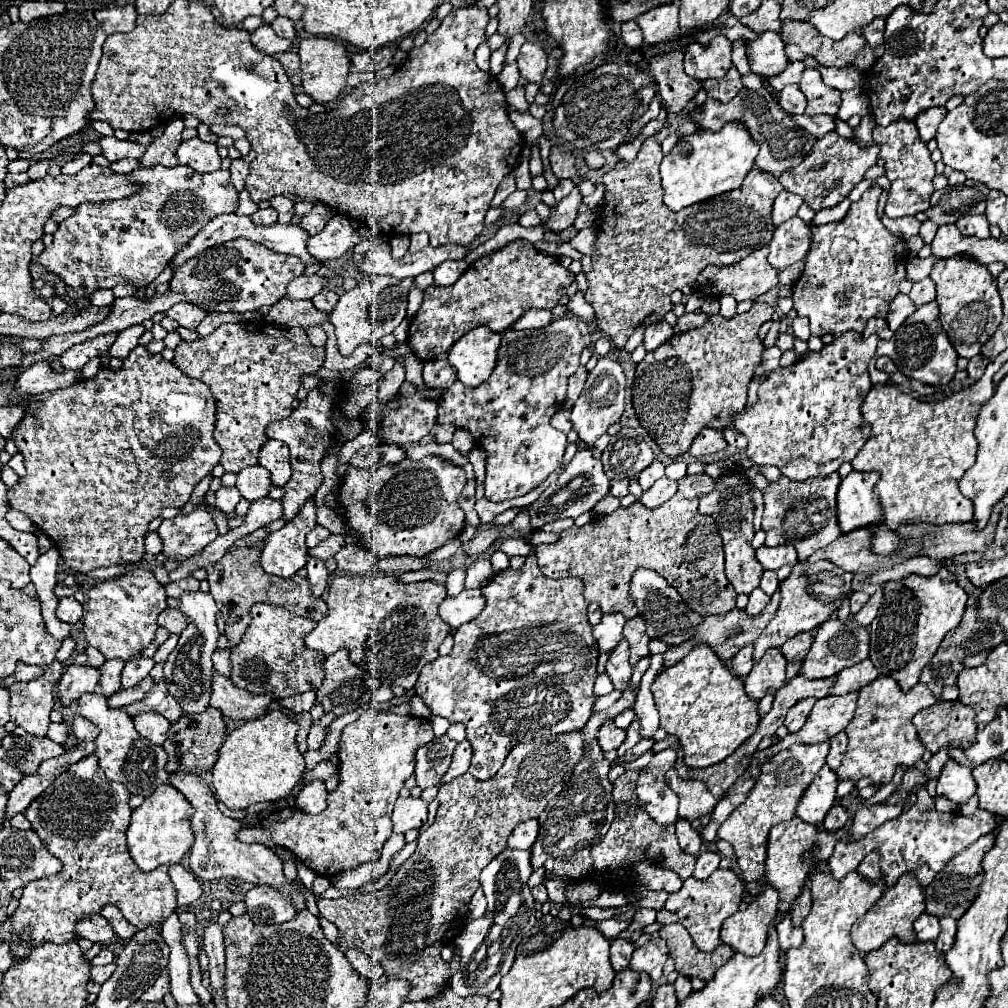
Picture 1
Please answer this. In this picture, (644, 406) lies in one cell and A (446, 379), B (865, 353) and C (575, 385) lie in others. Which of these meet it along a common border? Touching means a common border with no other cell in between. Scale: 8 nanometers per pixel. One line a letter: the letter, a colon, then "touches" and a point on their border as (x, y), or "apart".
A: apart
B: touches (715, 427)
C: apart

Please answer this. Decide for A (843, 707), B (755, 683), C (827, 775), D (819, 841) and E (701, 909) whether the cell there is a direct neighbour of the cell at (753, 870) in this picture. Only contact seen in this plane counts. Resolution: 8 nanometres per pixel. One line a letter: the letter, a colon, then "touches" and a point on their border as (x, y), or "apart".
A: touches (788, 748)
B: apart
C: touches (805, 789)
D: touches (766, 845)
E: touches (744, 886)

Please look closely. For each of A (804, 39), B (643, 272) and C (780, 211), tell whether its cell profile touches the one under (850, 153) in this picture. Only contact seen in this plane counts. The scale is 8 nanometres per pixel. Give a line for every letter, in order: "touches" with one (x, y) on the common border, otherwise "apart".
A: apart
B: touches (780, 183)
C: touches (795, 194)

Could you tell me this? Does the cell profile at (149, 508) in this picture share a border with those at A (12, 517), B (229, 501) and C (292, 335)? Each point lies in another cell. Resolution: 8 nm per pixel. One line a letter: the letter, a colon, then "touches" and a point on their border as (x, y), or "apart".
A: touches (25, 516)
B: apart
C: touches (214, 404)

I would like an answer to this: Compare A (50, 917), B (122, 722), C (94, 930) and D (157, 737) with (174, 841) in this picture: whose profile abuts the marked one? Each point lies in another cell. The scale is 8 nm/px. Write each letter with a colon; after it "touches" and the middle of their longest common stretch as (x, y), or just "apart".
A: touches (131, 855)
B: touches (155, 789)
C: apart
D: apart

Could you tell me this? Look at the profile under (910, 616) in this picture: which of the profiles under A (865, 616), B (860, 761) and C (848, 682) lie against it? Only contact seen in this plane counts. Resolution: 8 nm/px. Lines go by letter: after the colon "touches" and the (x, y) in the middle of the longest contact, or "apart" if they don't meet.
A: touches (878, 608)
B: touches (898, 684)
C: touches (874, 666)

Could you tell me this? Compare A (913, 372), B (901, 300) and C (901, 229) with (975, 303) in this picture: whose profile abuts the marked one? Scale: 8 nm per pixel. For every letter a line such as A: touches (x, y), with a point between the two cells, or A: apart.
A: touches (943, 328)
B: apart
C: apart

